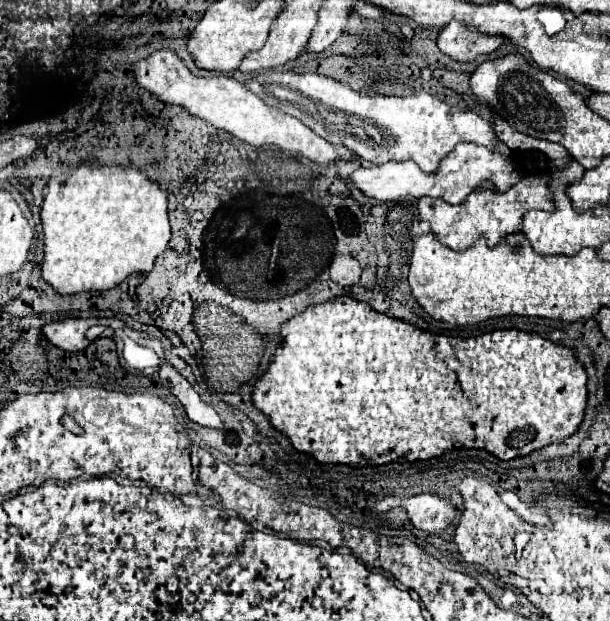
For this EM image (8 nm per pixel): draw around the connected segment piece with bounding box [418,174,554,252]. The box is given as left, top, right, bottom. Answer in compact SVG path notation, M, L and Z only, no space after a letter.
M546 174L524 176L508 192L490 192L490 190L472 192L462 204L456 204L456 206L444 202L442 198L424 196L418 200L420 220L428 222L430 232L436 234L436 240L440 240L450 250L462 252L470 248L480 236L486 236L488 244L494 246L508 234L516 234L522 230L522 218L528 210L546 210L546 212L554 210L552 192L548 188L546 176Z

